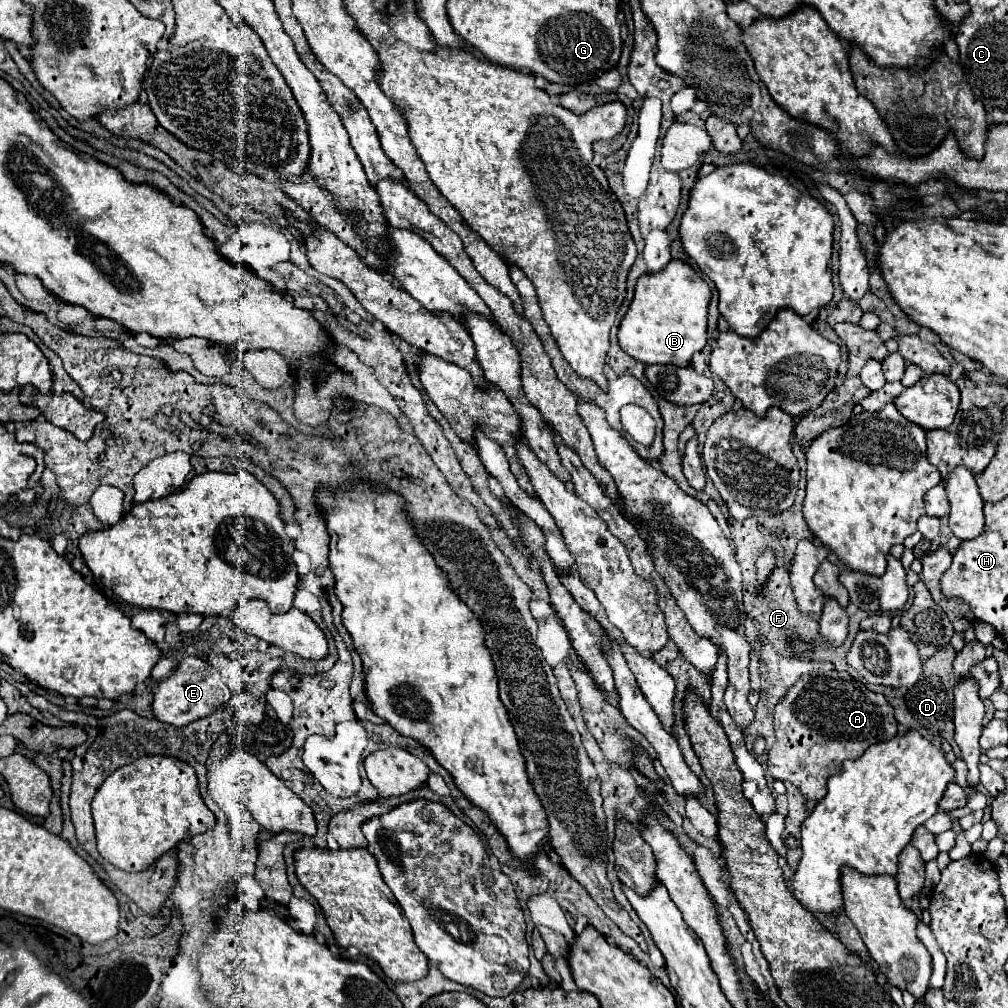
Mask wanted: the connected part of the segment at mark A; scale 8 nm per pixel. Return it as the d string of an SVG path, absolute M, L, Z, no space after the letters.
M847 672L807 674L775 708L775 744L767 766L773 778L791 782L807 800L821 800L827 794L827 780L839 774L845 760L859 758L871 744L895 734L893 708L883 694L871 692Z

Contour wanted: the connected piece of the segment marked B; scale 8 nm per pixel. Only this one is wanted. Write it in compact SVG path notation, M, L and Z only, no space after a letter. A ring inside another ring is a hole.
M671 260L663 270L637 280L633 302L619 326L619 346L643 364L687 366L691 356L707 342L707 306L711 290L705 280L683 260Z

